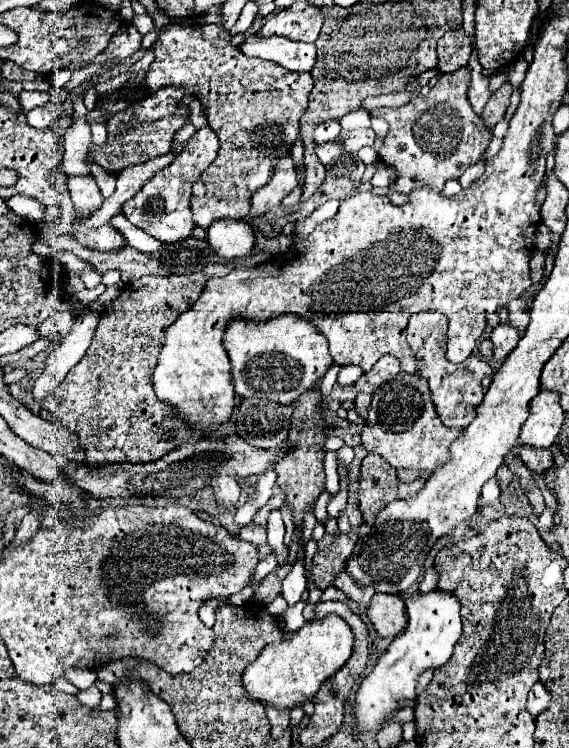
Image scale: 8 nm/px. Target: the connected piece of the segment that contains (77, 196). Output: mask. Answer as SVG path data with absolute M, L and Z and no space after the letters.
M92 174L68 176L68 190L70 190L70 196L74 200L76 214L84 212L84 210L96 212L102 204L102 194L100 194L100 188L98 188Z

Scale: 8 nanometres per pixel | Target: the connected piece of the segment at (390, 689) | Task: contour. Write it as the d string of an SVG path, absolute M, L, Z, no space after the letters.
M432 590L428 594L414 594L406 602L406 610L408 610L406 630L392 640L388 650L378 658L374 670L358 686L352 718L360 732L380 730L402 708L400 706L402 700L416 696L414 688L418 676L426 670L436 670L444 666L450 660L456 642L460 640L462 624L460 624L460 604L456 596L440 590Z

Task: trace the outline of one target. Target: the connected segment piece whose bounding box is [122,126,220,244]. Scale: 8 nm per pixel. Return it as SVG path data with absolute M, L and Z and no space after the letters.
M210 126L196 130L196 134L184 144L182 152L174 158L174 162L168 168L164 168L162 174L156 174L144 186L144 190L140 190L140 194L136 194L136 198L130 198L130 202L124 204L124 208L122 208L124 216L134 226L138 226L140 230L154 236L160 242L172 244L172 242L188 238L192 234L192 230L196 228L196 224L192 220L192 210L190 210L192 184L214 162L214 158L218 156L218 148L220 148L218 136Z

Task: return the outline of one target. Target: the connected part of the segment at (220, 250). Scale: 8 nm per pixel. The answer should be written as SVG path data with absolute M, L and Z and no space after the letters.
M216 220L208 228L208 242L214 252L226 260L250 256L254 246L254 228L244 220Z

